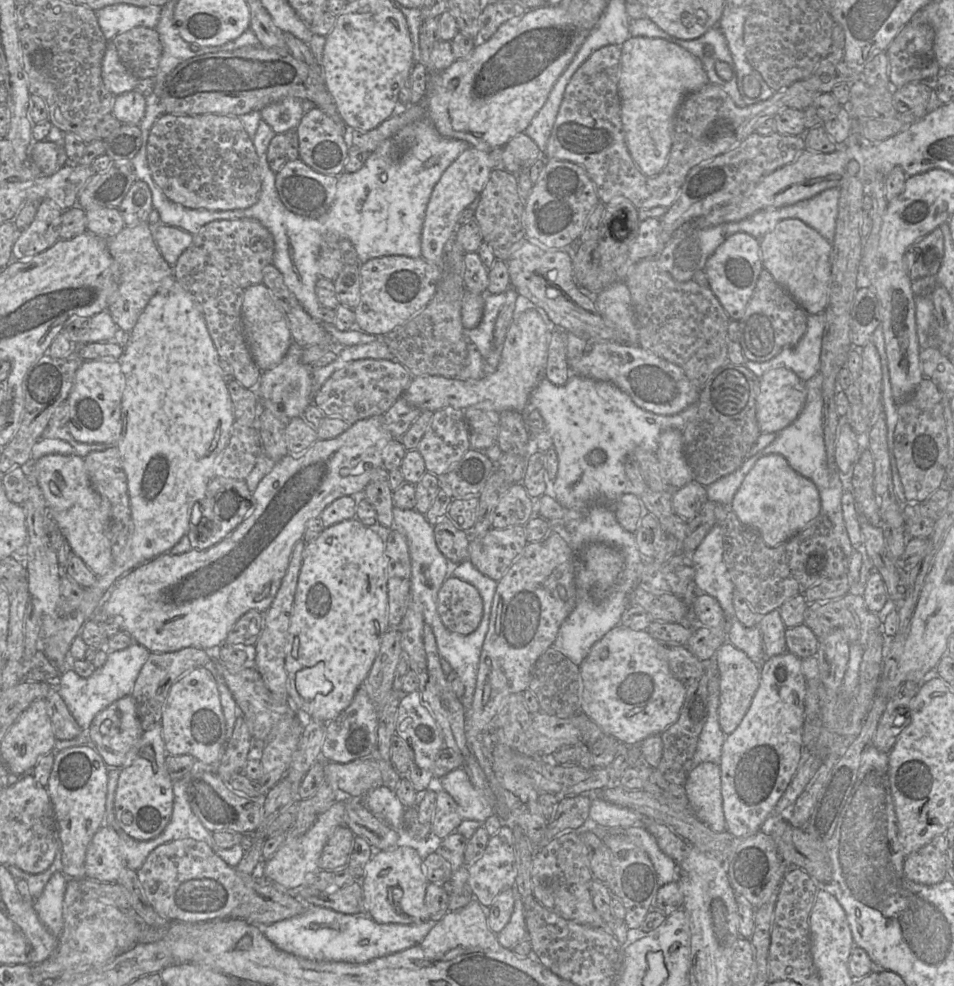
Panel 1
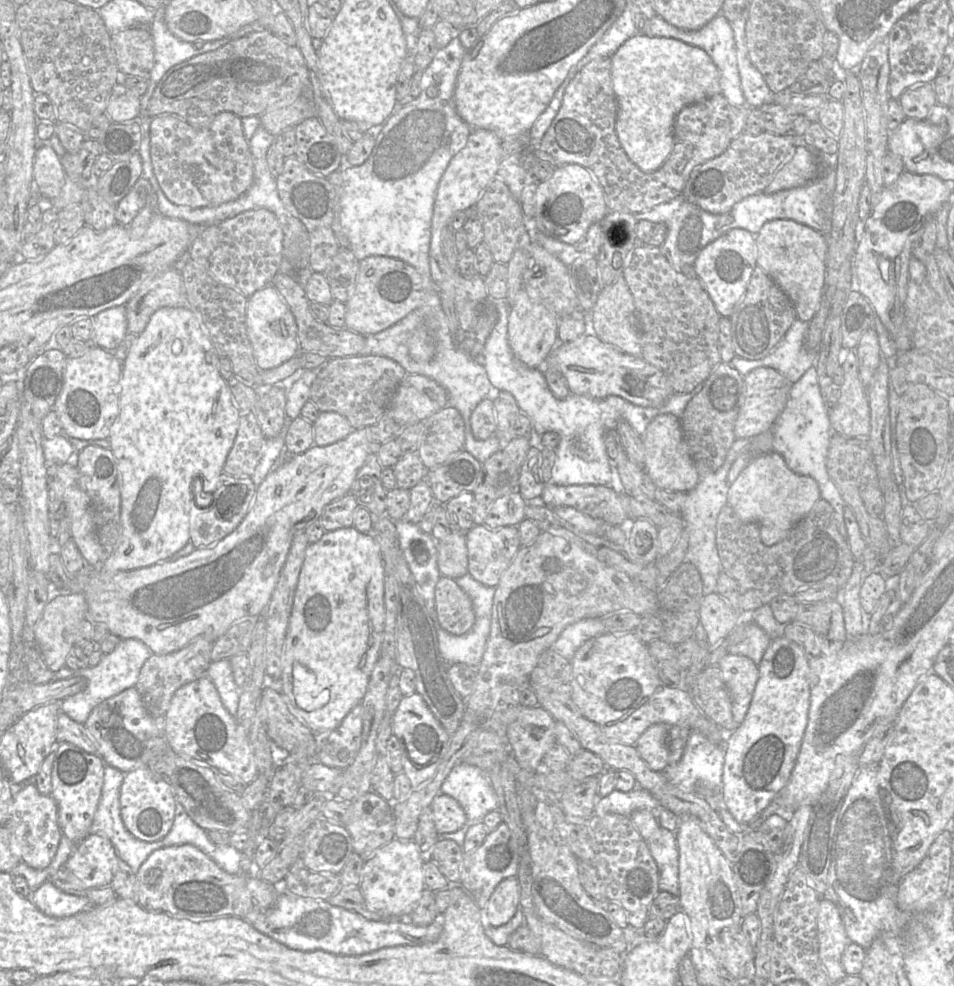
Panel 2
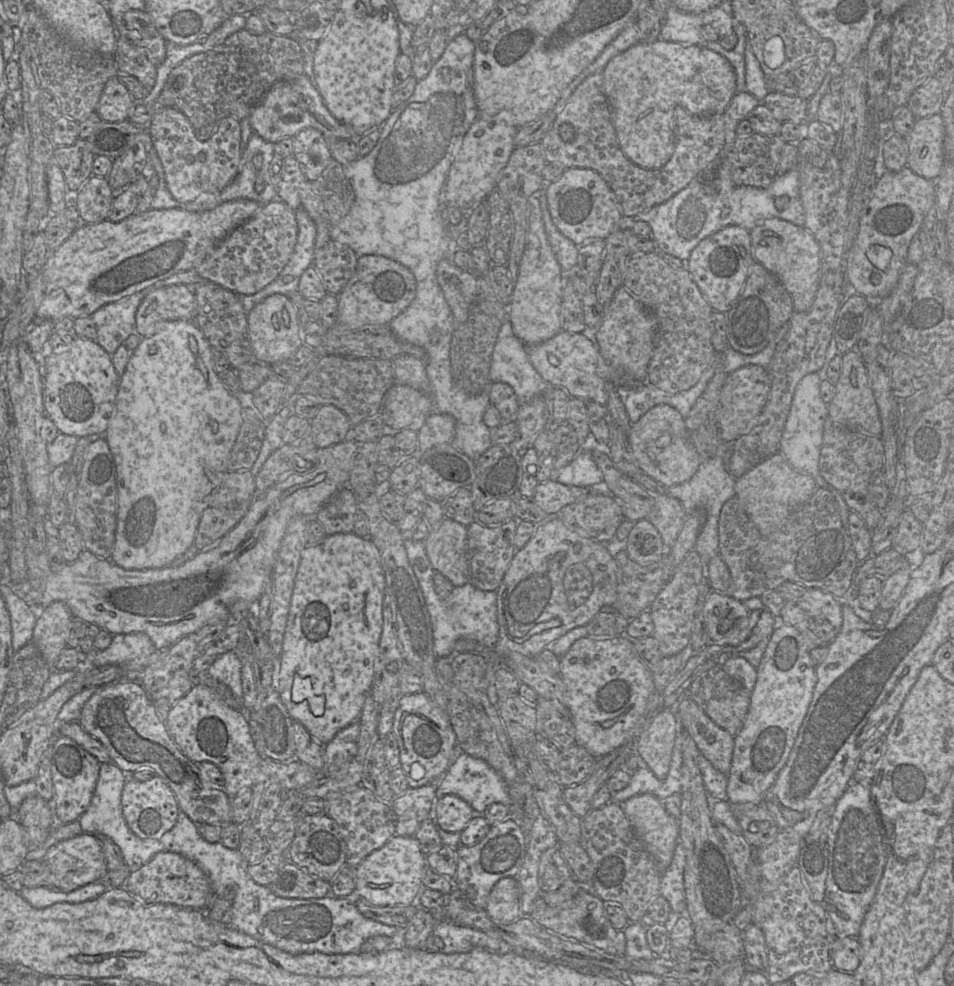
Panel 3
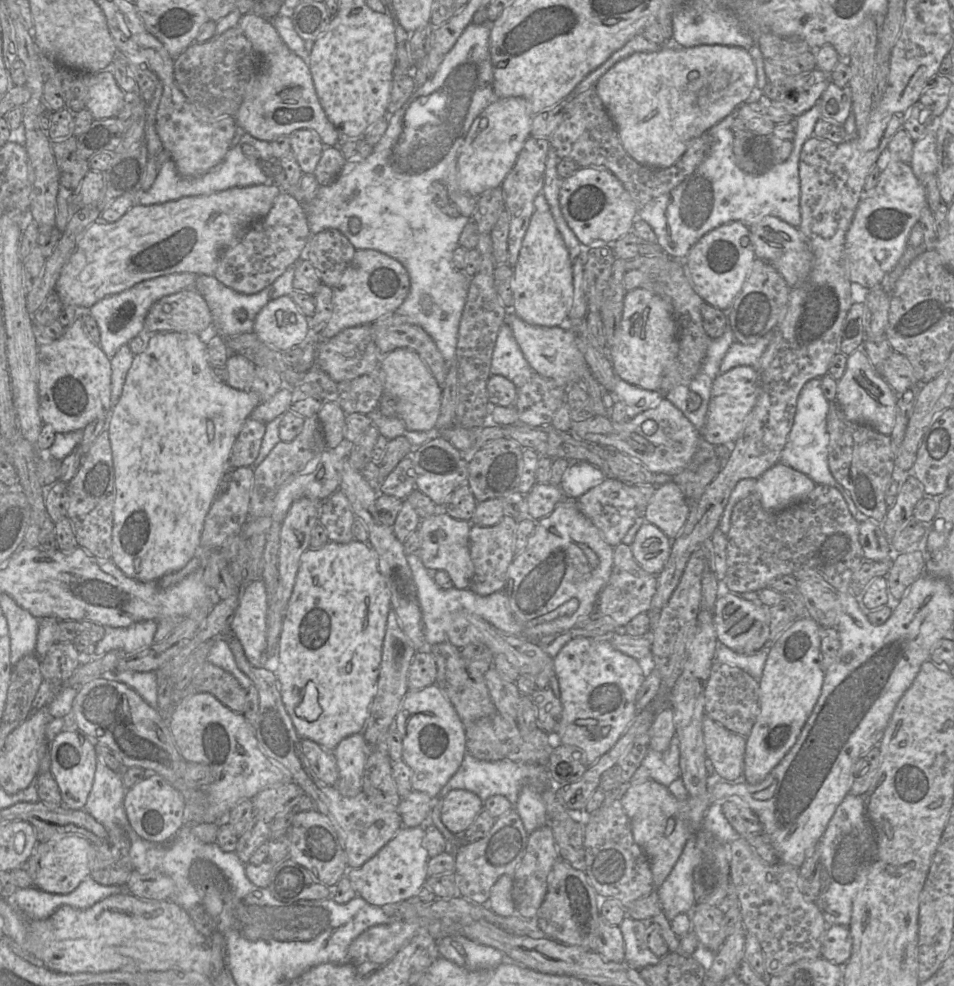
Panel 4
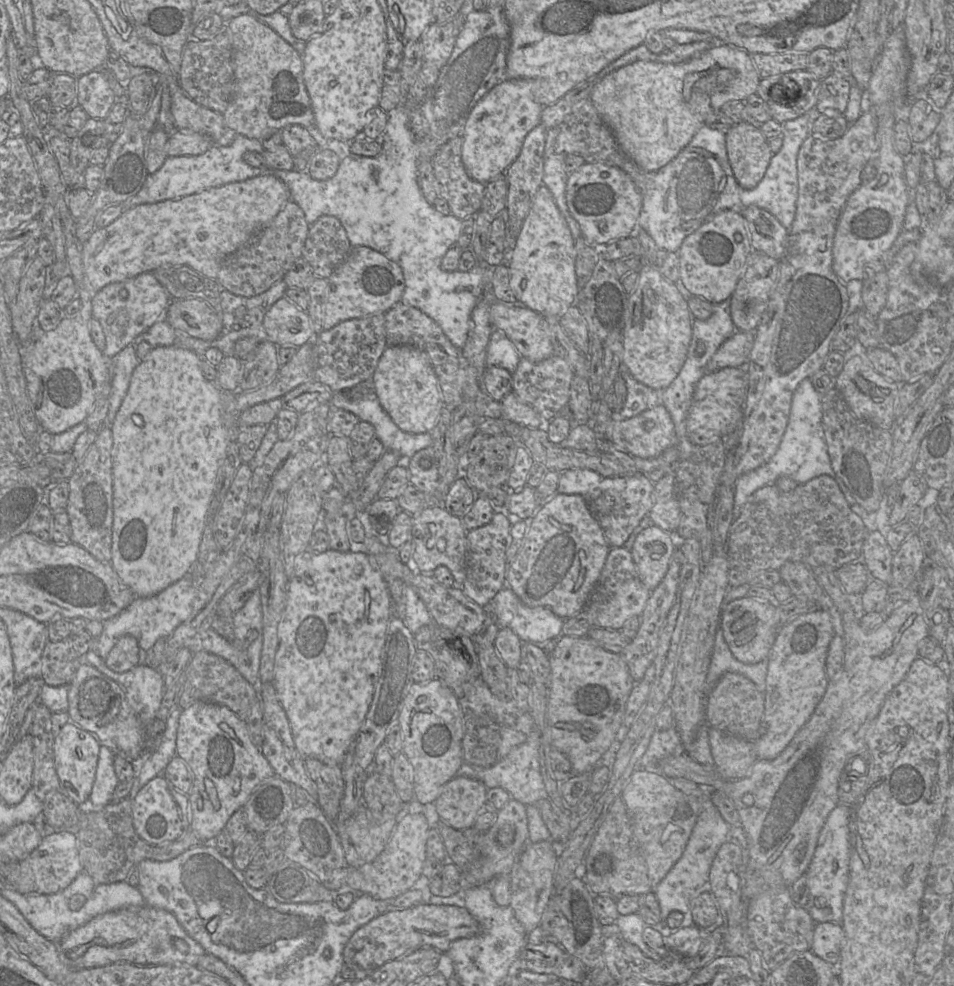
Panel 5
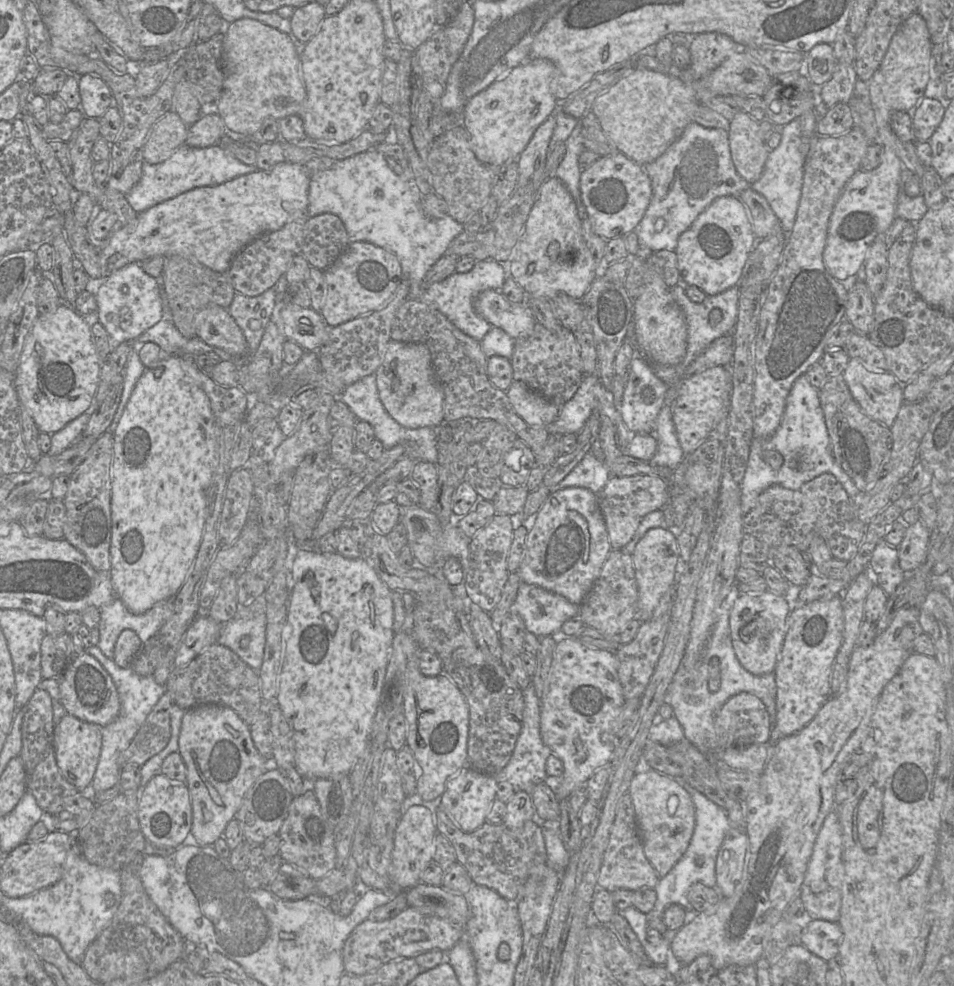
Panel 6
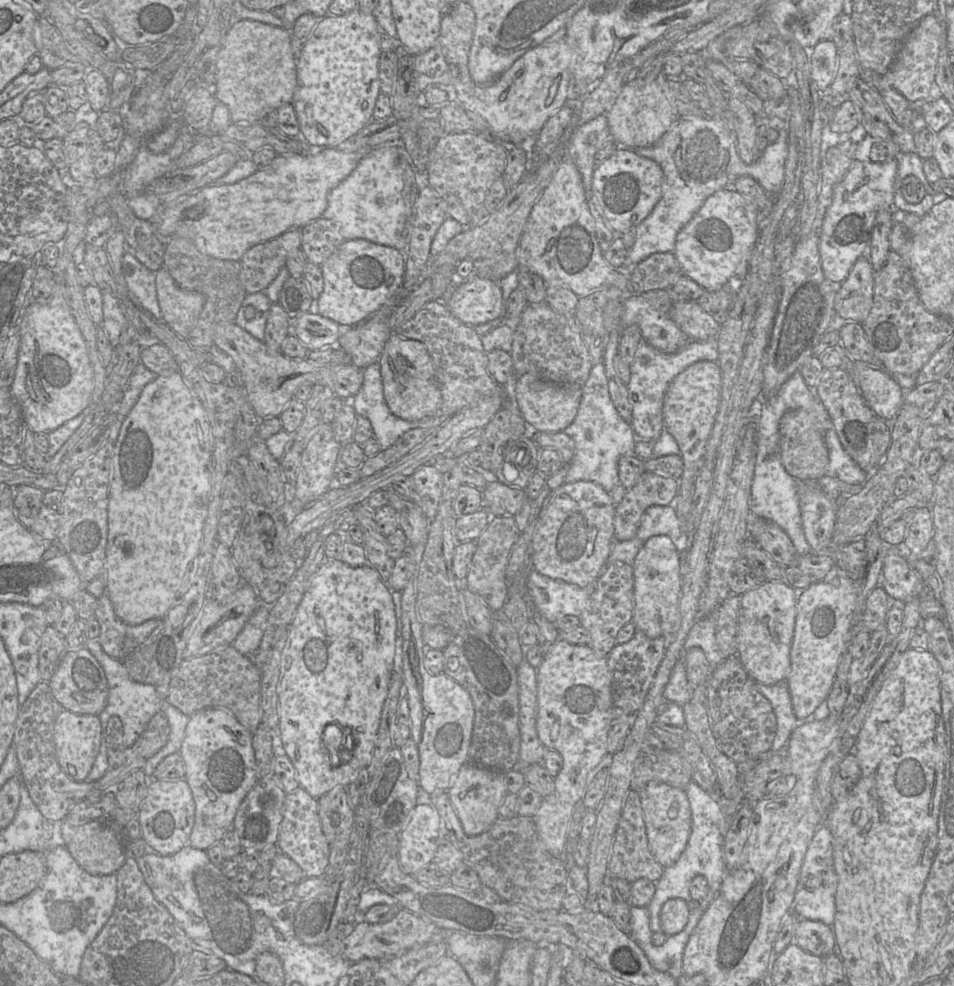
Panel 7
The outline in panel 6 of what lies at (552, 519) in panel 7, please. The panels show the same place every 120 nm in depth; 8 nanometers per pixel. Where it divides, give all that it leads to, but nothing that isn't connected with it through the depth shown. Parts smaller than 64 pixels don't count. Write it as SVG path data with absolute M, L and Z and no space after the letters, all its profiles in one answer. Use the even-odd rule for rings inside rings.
M583 487L554 489L529 522L525 551L517 573L522 582L580 605L611 550L597 494Z

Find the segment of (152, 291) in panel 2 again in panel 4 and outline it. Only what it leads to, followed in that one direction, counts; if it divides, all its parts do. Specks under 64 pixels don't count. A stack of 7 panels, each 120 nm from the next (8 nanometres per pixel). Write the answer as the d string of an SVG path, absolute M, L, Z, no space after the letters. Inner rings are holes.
M185 289L156 301L145 318L144 334L179 332L205 335L212 325L211 310L195 289Z

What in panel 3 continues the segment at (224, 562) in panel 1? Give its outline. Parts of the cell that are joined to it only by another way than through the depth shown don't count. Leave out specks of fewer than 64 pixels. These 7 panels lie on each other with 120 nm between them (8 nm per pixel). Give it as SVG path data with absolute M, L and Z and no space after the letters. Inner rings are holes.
M345 440L345 441L343 441L343 442L341 442L341 443L338 443L338 444L335 444L335 445L332 445L332 446L329 446L329 447L326 447L326 448L317 448L317 449L314 449L314 450L312 450L312 454L313 454L313 455L314 455L314 461L312 461L312 460L309 460L309 459L307 459L307 458L303 458L303 459L305 459L305 460L307 460L307 461L311 461L311 462L312 462L312 463L313 463L313 469L311 469L311 470L310 470L310 471L308 471L308 472L295 472L295 473L291 473L291 474L288 474L288 475L286 475L286 476L285 476L285 477L284 477L284 478L283 478L283 479L282 479L282 480L280 480L280 481L279 481L279 482L278 482L278 483L277 483L277 484L275 484L275 485L274 485L274 486L273 486L273 487L271 487L271 488L270 488L270 489L269 489L269 490L268 490L268 491L267 491L267 492L265 492L265 493L264 493L264 494L261 494L261 495L258 495L258 496L257 496L257 497L256 497L256 498L255 498L255 499L254 499L254 500L253 500L253 502L252 502L252 504L251 504L251 506L250 506L250 508L249 508L249 510L248 510L248 512L247 512L247 513L246 513L246 515L245 515L245 516L244 516L244 517L243 517L243 518L242 518L242 519L241 519L241 521L240 521L240 522L239 522L239 523L238 523L238 524L237 524L237 525L236 525L236 526L235 526L235 527L234 527L234 528L233 528L233 529L231 529L231 530L230 530L230 531L229 531L229 532L228 532L228 533L227 533L227 534L226 534L226 535L225 535L225 536L223 536L223 537L222 537L222 538L221 538L221 539L220 539L220 540L219 540L219 541L217 541L217 542L216 542L216 543L215 543L215 544L214 544L214 545L212 545L212 546L210 546L210 547L208 547L208 548L205 548L205 549L202 549L202 550L199 550L199 552L198 552L198 553L197 553L197 555L196 555L196 556L195 556L195 557L194 557L194 558L192 558L192 559L190 559L190 560L188 560L188 561L187 561L187 562L185 562L185 563L184 563L184 564L182 564L182 565L181 565L181 566L178 566L178 567L170 567L170 566L166 566L166 567L163 567L163 568L151 568L151 569L145 569L145 570L126 570L126 569L124 569L124 568L121 568L121 567L120 567L120 566L118 566L118 565L116 565L116 564L115 564L115 563L114 563L114 562L112 562L112 561L111 561L111 560L110 560L110 559L101 559L101 558L99 558L99 557L97 557L97 556L96 556L96 555L94 555L94 554L93 554L93 553L91 553L91 552L90 552L90 551L88 551L88 550L87 550L87 549L84 549L84 550L83 550L83 551L82 551L82 552L81 552L81 553L80 553L80 555L79 555L79 557L78 557L78 558L77 558L77 559L76 559L76 560L75 560L75 561L73 561L73 562L71 562L71 563L66 563L66 564L65 564L65 566L64 566L64 567L63 567L63 568L62 568L62 569L61 569L61 570L60 570L60 571L59 571L59 572L52 572L52 573L51 573L51 574L50 574L50 575L49 575L49 576L48 576L48 578L47 578L47 581L46 581L46 584L45 584L45 585L44 585L44 586L43 586L43 590L37 590L37 589L32 589L32 588L31 588L31 586L29 586L29 583L28 583L28 580L26 580L26 581L25 581L25 582L24 582L24 583L22 583L22 584L21 584L21 586L12 586L12 587L13 587L13 588L14 588L14 590L15 590L15 591L16 591L16 592L17 592L17 593L18 593L18 594L21 594L21 595L22 595L22 596L23 596L23 598L24 598L24 599L25 599L25 600L26 600L26 601L27 601L27 602L28 602L28 603L29 603L29 604L30 604L30 605L31 605L31 606L32 606L32 608L33 608L33 609L34 609L34 610L37 610L37 609L43 609L43 608L45 608L45 607L47 607L47 606L48 606L48 605L50 605L50 604L51 604L51 603L53 603L53 602L55 602L55 601L62 601L62 602L64 602L64 603L65 603L65 604L66 604L66 605L67 605L67 606L68 606L68 607L69 607L69 609L70 609L70 611L71 611L71 612L72 612L72 614L73 614L73 616L74 616L74 618L75 618L75 619L80 619L80 620L82 620L82 621L84 621L84 622L90 622L90 623L94 623L94 624L96 624L96 625L98 625L98 626L99 626L99 627L100 627L100 628L101 628L101 629L104 629L104 630L106 630L106 631L108 631L108 632L109 632L109 633L110 633L110 634L111 634L111 635L115 635L115 634L129 634L129 633L135 633L135 632L144 632L144 633L146 633L146 634L147 634L147 635L148 635L148 636L149 636L149 637L150 637L150 639L151 639L151 641L152 641L152 642L153 642L153 644L154 644L154 646L155 646L155 648L156 648L156 649L157 649L157 650L162 650L162 649L165 649L165 648L169 648L169 647L170 647L170 646L171 646L171 645L173 645L173 644L174 644L174 643L176 643L176 642L177 642L177 641L178 641L178 640L180 640L180 639L181 639L181 638L183 638L183 637L185 637L185 636L187 636L187 635L188 635L188 634L191 634L191 633L193 633L193 632L196 632L196 631L197 631L197 630L199 630L199 629L200 629L200 628L201 628L201 627L203 627L203 626L205 626L205 625L210 625L210 624L220 624L220 623L221 623L221 622L231 622L231 616L230 616L230 606L231 606L231 605L232 605L232 604L233 604L233 603L234 603L234 602L235 602L235 601L246 601L246 602L247 602L247 603L249 603L249 604L251 604L251 605L254 605L254 604L256 604L256 603L257 603L257 602L258 602L258 601L259 601L259 599L260 599L260 597L261 597L261 596L262 596L262 593L263 593L263 590L264 590L264 588L265 588L265 586L266 586L266 584L267 584L267 582L268 582L268 581L269 581L269 580L272 580L272 574L273 574L273 570L274 570L274 566L275 566L275 562L276 562L276 557L277 557L277 553L278 553L278 550L279 550L279 548L280 548L280 545L281 545L281 542L282 542L282 540L283 540L283 537L284 537L284 535L285 535L285 533L286 533L286 529L287 529L287 526L288 526L288 523L289 523L289 521L290 521L290 520L291 520L291 519L292 519L292 518L293 518L293 517L295 517L295 516L307 516L307 517L314 517L314 516L315 516L315 514L316 514L316 513L317 513L317 512L318 512L318 510L319 510L319 509L320 509L320 508L321 508L321 507L322 507L322 506L323 506L323 505L324 505L324 504L325 504L325 503L326 503L326 502L327 502L327 501L328 501L328 500L329 500L329 499L330 499L330 498L331 498L331 497L332 497L332 496L333 496L333 495L334 495L334 494L335 494L335 493L336 493L336 492L337 492L337 491L339 491L339 490L340 490L340 489L341 489L341 488L343 488L343 487L345 487L345 486L348 486L348 480L349 480L349 477L350 477L350 473L351 473L351 469L352 469L352 466L353 466L353 461L354 461L354 457L355 457L355 453L356 453L356 451L357 451L357 449L358 449L358 446L359 446L359 444L358 444L358 443L357 443L357 442L356 442L356 441L355 441L355 440Z

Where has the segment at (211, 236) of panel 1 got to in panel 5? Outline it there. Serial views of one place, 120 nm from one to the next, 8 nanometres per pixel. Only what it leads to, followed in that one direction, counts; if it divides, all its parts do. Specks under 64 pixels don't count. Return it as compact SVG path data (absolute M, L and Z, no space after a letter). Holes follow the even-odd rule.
M289 200L266 227L224 259L217 282L229 292L243 297L253 297L265 292L283 279L294 261L302 257L309 226L303 210L293 200Z

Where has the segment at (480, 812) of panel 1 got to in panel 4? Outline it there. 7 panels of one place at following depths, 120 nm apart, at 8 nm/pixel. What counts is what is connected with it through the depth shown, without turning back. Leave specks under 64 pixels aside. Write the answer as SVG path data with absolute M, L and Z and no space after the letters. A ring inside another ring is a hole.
M466 752L459 769L444 785L438 797L432 799L434 801L443 799L453 789L465 789L477 794L483 802L490 796L503 795L514 807L517 803L519 792L525 784L533 785L540 793L550 785L555 785L551 782L547 767L532 763L515 762L507 758L496 761L484 761Z

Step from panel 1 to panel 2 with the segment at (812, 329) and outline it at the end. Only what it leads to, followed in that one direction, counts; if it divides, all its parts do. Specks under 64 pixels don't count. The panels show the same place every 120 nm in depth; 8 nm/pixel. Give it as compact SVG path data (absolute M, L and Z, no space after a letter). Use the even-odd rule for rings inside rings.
M796 319L780 343L766 357L747 360L735 355L729 364L743 376L759 367L773 368L793 384L816 364L818 350L810 350L805 344L808 326L809 322Z

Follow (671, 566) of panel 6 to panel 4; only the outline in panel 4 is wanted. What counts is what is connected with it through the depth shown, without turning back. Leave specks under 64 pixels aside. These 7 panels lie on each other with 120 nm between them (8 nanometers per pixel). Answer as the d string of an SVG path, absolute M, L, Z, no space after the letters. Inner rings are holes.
M645 522L636 533L630 548L637 563L648 573L657 576L669 558L671 545L672 540L657 526Z

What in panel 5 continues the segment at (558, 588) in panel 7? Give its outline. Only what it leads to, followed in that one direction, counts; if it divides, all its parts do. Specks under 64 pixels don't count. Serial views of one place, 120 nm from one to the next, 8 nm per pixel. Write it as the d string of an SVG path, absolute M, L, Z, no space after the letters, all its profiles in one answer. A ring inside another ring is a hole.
M510 587L502 588L493 599L483 607L488 616L492 616L499 627L513 630L521 641L541 645L547 654L551 654L556 641L562 635L564 619L545 607L529 607L513 592Z

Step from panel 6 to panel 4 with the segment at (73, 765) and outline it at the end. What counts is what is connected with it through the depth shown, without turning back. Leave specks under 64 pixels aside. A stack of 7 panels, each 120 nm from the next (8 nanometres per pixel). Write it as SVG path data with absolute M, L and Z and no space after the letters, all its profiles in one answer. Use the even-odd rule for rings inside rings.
M63 730L51 743L51 767L62 798L62 805L70 810L84 810L92 790L97 765L95 743L79 730Z

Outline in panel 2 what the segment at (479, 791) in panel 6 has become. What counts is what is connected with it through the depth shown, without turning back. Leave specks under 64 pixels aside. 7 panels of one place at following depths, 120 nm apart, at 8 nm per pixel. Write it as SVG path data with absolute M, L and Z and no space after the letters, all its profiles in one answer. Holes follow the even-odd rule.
M440 792L436 795L431 808L438 834L455 832L468 823L466 813L460 803L447 794Z

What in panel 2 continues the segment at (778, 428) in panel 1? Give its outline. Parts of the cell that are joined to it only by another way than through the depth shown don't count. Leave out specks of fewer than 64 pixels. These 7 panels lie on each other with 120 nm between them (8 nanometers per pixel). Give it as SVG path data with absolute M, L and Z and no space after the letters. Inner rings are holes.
M759 367L746 374L744 376L744 401L734 425L736 439L751 439L772 429L786 406L790 388L791 383L773 368Z

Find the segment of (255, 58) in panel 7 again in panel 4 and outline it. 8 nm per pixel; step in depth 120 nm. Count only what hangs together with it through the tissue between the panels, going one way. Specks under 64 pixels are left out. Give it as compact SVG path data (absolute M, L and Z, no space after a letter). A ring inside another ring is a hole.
M243 14L238 26L263 59L263 66L246 84L241 106L234 117L238 127L269 143L279 136L289 136L293 131L305 128L316 132L324 147L339 145L340 133L320 104L307 63L286 45L269 19Z

